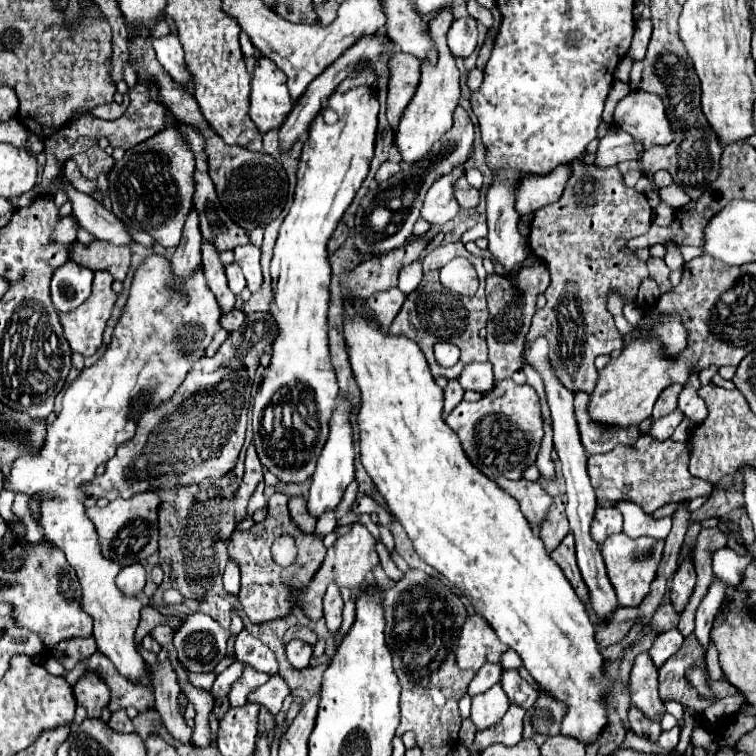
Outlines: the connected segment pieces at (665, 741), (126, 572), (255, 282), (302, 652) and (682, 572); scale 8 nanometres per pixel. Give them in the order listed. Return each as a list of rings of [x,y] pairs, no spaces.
[[[676,725],[676,727],[672,727],[670,731],[664,731],[664,733],[660,735],[658,743],[660,743],[662,747],[668,747],[668,749],[674,749],[674,747],[678,745],[678,737],[680,737],[680,727]]]
[[[132,563],[128,567],[124,567],[118,577],[116,583],[120,587],[120,591],[128,597],[134,597],[136,593],[140,593],[146,585],[146,569],[142,563]]]
[[[252,243],[240,245],[234,249],[234,261],[242,267],[244,277],[248,281],[248,289],[256,291],[262,283],[262,269],[260,269],[260,249]]]
[[[292,639],[286,643],[286,655],[288,655],[288,661],[296,667],[296,669],[304,669],[308,667],[310,663],[310,657],[312,657],[312,647],[304,641],[298,641],[298,639]]]
[[[686,557],[680,565],[680,569],[674,573],[672,577],[672,605],[676,615],[682,615],[682,611],[686,609],[692,593],[694,593],[694,585],[696,585],[696,571],[694,571],[694,563],[690,561],[690,557]]]

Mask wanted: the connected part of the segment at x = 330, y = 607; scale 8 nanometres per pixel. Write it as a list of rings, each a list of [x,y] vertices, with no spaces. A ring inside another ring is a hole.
[[[336,583],[328,585],[328,591],[324,595],[324,619],[328,625],[330,633],[336,633],[340,623],[342,623],[342,609],[344,609],[344,601],[340,595],[340,589]]]

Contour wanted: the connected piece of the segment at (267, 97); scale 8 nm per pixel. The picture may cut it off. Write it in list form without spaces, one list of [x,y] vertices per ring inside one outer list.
[[[266,57],[256,59],[252,93],[250,93],[250,119],[266,133],[278,129],[292,111],[292,99],[286,89],[286,75]]]

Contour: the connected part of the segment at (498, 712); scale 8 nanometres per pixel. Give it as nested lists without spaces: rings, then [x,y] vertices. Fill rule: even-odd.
[[[494,685],[488,691],[472,697],[470,719],[476,723],[478,729],[486,729],[490,725],[496,725],[508,711],[508,707],[510,707],[510,703],[508,703],[508,697],[504,695],[502,687]]]

